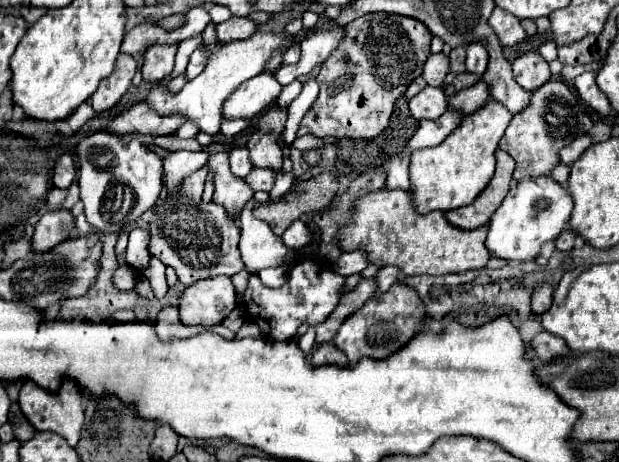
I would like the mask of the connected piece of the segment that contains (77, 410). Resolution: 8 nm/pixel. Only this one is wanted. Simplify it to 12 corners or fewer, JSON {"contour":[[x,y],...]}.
{"contour":[[26,380],[20,410],[68,446],[82,434],[86,398],[64,380],[58,394]]}

